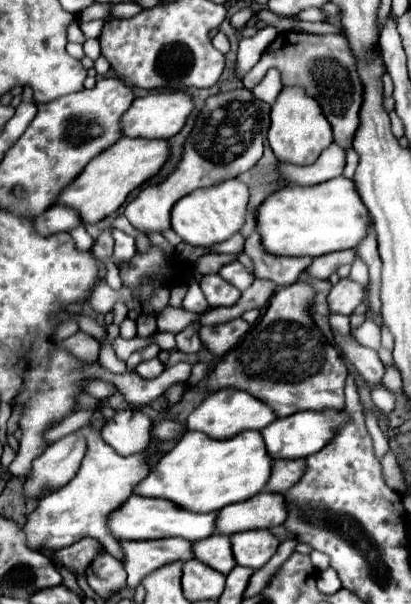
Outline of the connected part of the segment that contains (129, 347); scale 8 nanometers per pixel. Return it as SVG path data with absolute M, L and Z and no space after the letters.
M120 335L112 341L112 349L114 349L114 353L118 355L118 359L122 359L122 361L126 361L128 357L130 357L130 353L134 353L134 351L138 351L140 347L146 347L146 345L150 345L152 343L152 339L148 337L148 339L142 339L142 337L134 337L134 339L122 339Z

